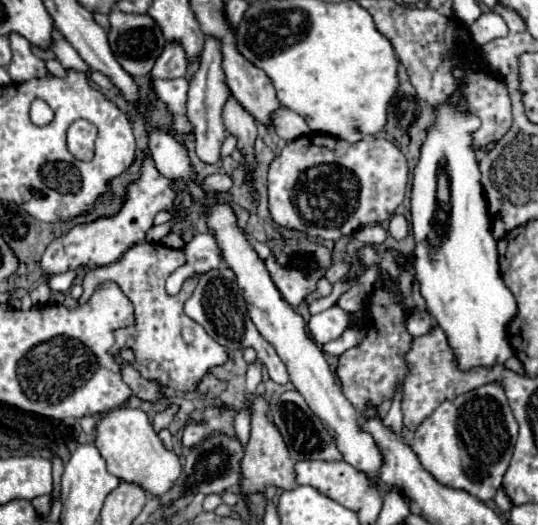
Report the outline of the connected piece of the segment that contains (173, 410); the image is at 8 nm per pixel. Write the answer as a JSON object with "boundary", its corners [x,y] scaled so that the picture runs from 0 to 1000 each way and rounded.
{"boundary":[[[316,768],[305,783],[290,787],[290,794],[286,794],[286,817],[290,817],[290,821],[297,821],[297,817],[312,813],[327,787],[331,787],[331,771],[327,771],[327,768]]]}

